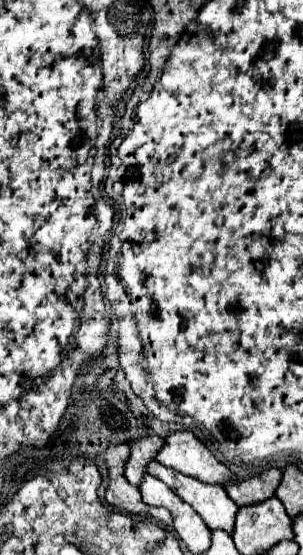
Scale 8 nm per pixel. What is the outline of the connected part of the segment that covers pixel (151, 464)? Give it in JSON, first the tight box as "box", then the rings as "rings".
{"box":[146,459,238,533],"rings":[[[154,459],[148,461],[146,471],[164,481],[180,499],[190,503],[210,529],[232,533],[238,505],[228,497],[224,487],[200,483],[198,479],[192,479],[190,475],[180,475],[178,471],[172,471],[170,467],[164,467]]]}

